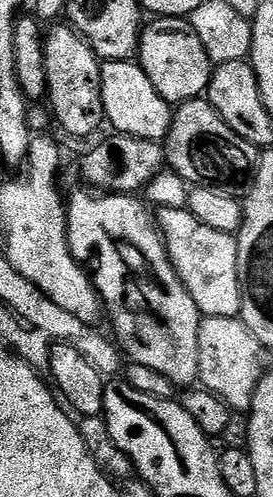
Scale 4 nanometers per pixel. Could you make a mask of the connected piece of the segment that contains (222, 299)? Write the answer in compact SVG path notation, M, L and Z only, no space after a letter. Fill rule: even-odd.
M160 209L157 214L159 233L167 245L173 268L197 304L200 315L236 317L241 308L241 284L237 272L238 241L232 235L207 227L186 209Z

